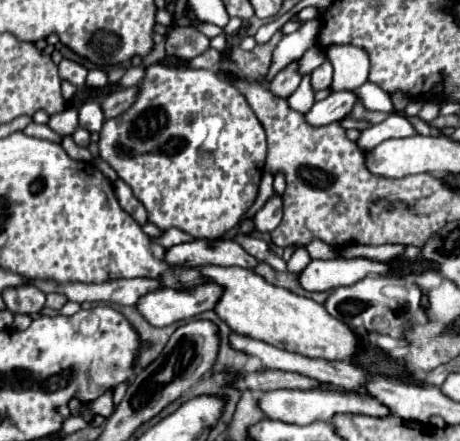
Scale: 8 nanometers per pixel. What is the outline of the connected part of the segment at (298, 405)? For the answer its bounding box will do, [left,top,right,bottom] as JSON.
[260,389,392,425]

